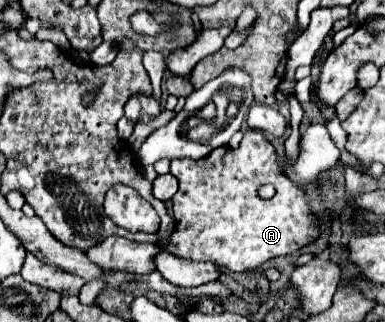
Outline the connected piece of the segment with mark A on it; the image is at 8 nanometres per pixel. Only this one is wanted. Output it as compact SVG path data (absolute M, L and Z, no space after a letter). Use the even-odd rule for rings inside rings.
M247 130L239 148L215 148L207 158L201 160L173 160L171 174L179 180L179 190L173 196L173 214L175 214L175 232L171 238L165 238L167 250L181 258L189 258L195 262L215 262L219 266L229 268L231 272L247 272L271 258L287 256L313 238L317 238L317 220L313 218L303 190L295 186L285 174L277 170L275 150L271 144L265 144L265 136L259 130ZM263 184L275 186L275 196L271 200L263 200L257 190Z

